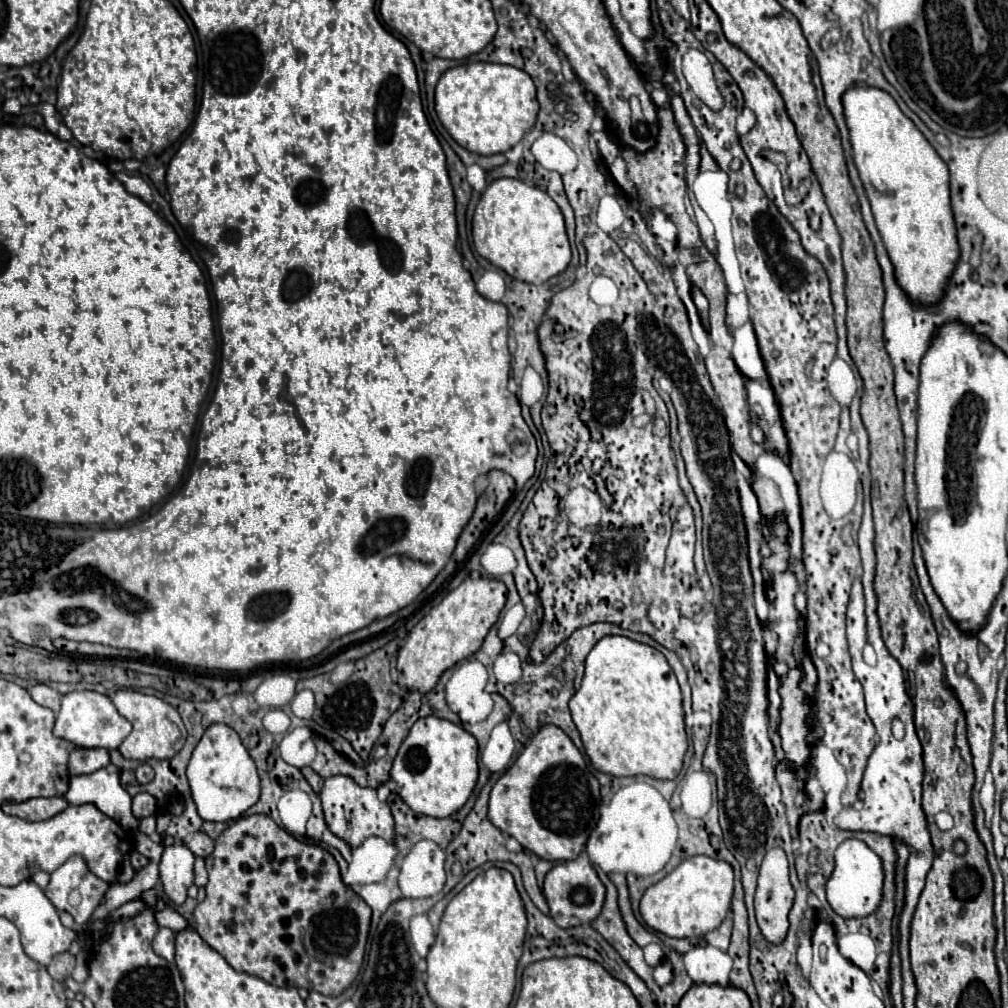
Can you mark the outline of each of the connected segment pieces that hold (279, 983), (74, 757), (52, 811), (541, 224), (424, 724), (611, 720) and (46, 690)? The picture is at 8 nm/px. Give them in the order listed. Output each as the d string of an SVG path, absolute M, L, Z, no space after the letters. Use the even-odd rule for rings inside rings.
M250 815L234 821L216 839L214 851L206 857L206 869L210 875L206 899L194 909L194 927L232 969L256 975L276 987L336 989L318 991L330 997L340 995L352 985L364 959L372 911L362 897L342 883L338 863L326 849L294 839L266 815ZM294 941L302 943L302 949L306 949L306 955L312 959L310 964L307 956L295 954L292 949Z
M76 747L70 753L68 771L70 775L82 775L82 773L94 773L98 769L104 769L110 763L106 749L80 749Z
M38 797L38 799L30 799L26 803L4 803L2 809L10 815L18 815L20 819L26 821L46 821L50 817L56 817L58 813L62 813L62 809L66 809L68 801L64 797Z
M496 179L486 187L474 211L472 239L478 255L510 277L534 285L542 285L562 273L572 257L558 205L546 191L530 187L520 179Z
M430 715L430 717L418 719L414 723L414 727L410 729L408 737L402 741L398 755L394 759L392 771L390 771L390 779L394 781L396 795L412 811L416 811L420 815L428 815L428 817L448 817L448 815L456 813L468 801L470 793L474 791L474 785L478 779L478 761L476 759L478 759L478 743L468 731L464 731L456 723Z
M610 635L600 639L586 657L586 671L580 689L570 699L572 719L584 743L584 751L590 757L594 769L614 777L648 775L654 779L674 779L682 769L682 761L688 749L684 731L682 693L678 681L666 661L666 657L644 643L636 643L628 637Z
M36 683L36 685L32 685L28 691L30 691L32 699L34 699L38 705L48 707L48 709L52 709L54 713L58 713L58 709L60 709L60 693L58 693L58 691L54 691L52 687L48 687L48 685L44 685L44 683Z

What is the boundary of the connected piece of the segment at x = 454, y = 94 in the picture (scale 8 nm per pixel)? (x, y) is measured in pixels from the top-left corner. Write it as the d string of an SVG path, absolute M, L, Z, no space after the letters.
M476 61L448 69L436 85L436 113L452 139L478 155L512 149L536 123L538 101L532 77L510 65Z

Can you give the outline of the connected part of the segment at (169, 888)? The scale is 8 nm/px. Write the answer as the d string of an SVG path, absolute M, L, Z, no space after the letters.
M168 845L160 861L160 881L164 893L176 903L186 901L186 891L194 883L194 853L186 845Z

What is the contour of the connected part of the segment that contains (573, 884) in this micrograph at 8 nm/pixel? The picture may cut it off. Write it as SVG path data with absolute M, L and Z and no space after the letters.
M582 853L580 857L576 857L572 861L564 861L564 863L558 863L556 867L552 867L546 873L542 889L544 889L544 897L548 901L548 907L550 907L550 917L554 919L554 923L558 927L564 927L564 929L594 921L602 909L604 893L606 893L596 871L592 869L586 853Z

